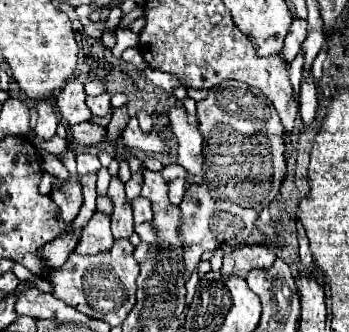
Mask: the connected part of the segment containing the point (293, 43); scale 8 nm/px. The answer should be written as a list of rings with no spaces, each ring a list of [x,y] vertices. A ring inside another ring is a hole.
[[[294,17],[284,41],[284,57],[288,61],[292,61],[300,53],[300,43],[304,41],[304,37],[306,37],[306,21],[300,17]]]

